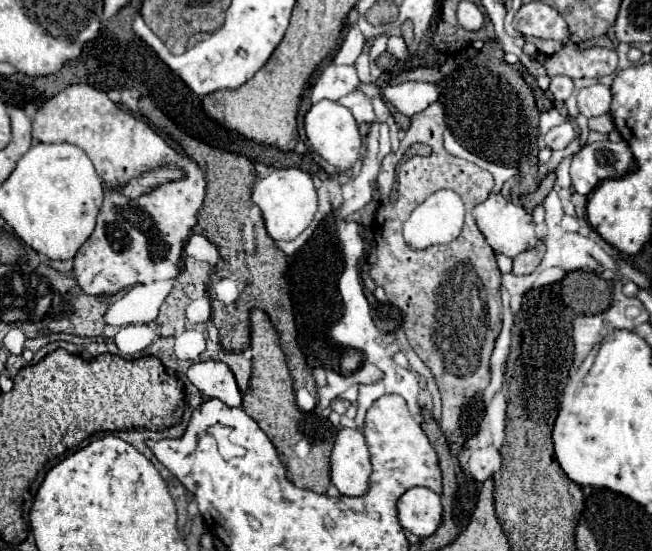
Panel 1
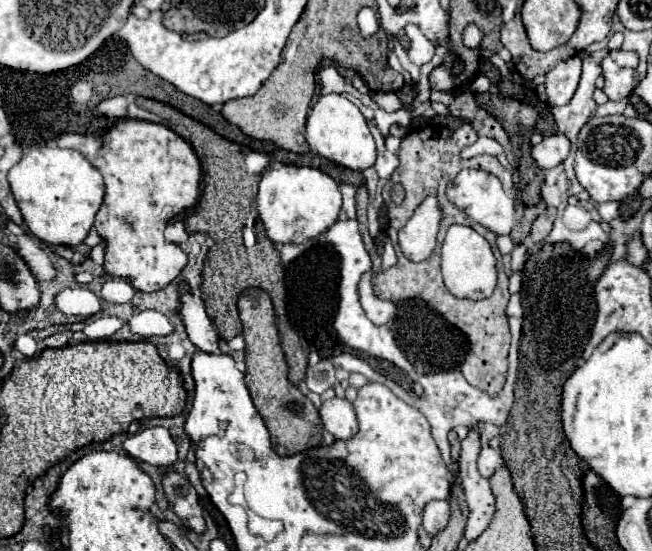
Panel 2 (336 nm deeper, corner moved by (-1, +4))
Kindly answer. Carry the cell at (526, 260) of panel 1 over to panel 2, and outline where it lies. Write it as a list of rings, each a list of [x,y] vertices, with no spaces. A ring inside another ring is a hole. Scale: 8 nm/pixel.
[[[548,208],[544,214],[540,214],[540,216],[536,218],[536,222],[532,224],[532,232],[530,232],[530,238],[532,238],[534,242],[544,242],[544,238],[546,238],[548,232],[552,230],[554,216],[556,216],[556,210],[554,210],[554,208]]]

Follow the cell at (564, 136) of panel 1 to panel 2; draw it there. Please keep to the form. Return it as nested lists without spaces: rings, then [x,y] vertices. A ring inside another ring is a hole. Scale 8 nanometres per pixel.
[[[564,134],[548,136],[540,144],[532,146],[532,150],[530,150],[534,162],[542,170],[550,170],[550,168],[562,164],[566,160],[568,152],[570,152],[570,142],[568,142],[568,138]]]

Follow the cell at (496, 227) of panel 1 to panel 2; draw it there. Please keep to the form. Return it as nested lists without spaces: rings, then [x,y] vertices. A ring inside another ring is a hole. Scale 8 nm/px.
[[[462,170],[448,186],[446,186],[446,196],[448,200],[464,210],[468,214],[468,218],[472,218],[474,222],[478,222],[480,226],[492,230],[494,234],[510,234],[510,230],[516,226],[516,218],[514,218],[514,198],[510,198],[500,180],[494,174],[488,174],[484,170]]]

